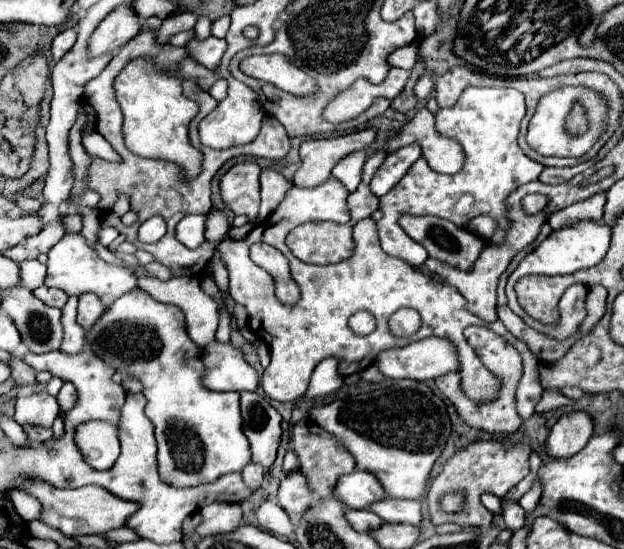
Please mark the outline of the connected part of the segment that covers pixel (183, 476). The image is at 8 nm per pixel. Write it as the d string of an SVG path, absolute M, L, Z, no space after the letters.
M134 289L128 295L122 295L116 303L112 303L112 307L106 309L106 313L102 315L100 323L96 323L96 327L92 327L92 331L86 333L88 335L88 349L96 351L102 359L106 359L108 363L112 363L114 369L122 371L132 371L132 375L136 375L140 379L140 383L144 385L144 395L148 399L146 403L146 417L154 423L156 427L156 441L158 441L158 473L160 477L169 485L175 487L190 487L199 484L213 482L218 479L222 473L240 473L248 463L250 463L250 447L248 447L248 439L244 439L242 433L242 415L240 415L240 403L238 403L238 393L216 393L216 391L208 391L206 387L200 385L200 373L202 373L202 361L198 357L198 347L188 339L186 335L186 323L184 323L184 313L176 307L176 305L166 305L160 303L156 299L152 299L146 291L142 289Z

